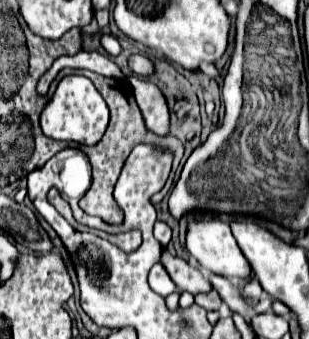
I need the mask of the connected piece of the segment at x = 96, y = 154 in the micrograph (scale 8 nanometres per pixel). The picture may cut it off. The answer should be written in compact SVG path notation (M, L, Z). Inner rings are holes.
M93 79L93 83L95 83L97 91L101 93L101 97L105 99L105 103L107 103L107 107L109 107L109 111L111 111L111 121L109 121L105 135L101 137L99 143L95 143L95 145L91 145L91 147L79 143L79 149L89 155L92 166L91 186L84 197L80 199L79 207L81 207L85 213L89 213L89 215L103 217L105 223L117 225L123 221L124 215L122 212L119 212L122 211L122 209L119 209L119 205L117 205L117 202L113 199L113 185L115 185L115 181L117 181L117 177L119 177L119 171L121 171L121 167L123 167L127 155L131 153L131 149L133 149L135 145L139 145L139 143L147 143L147 145L153 145L153 147L167 145L169 151L171 151L173 157L175 157L175 167L177 167L177 163L179 163L179 159L181 159L181 155L183 155L183 145L181 145L175 137L171 137L171 135L169 135L167 139L165 139L165 137L159 139L157 135L153 135L153 133L149 133L149 131L145 129L143 119L141 119L141 111L139 111L139 107L137 107L137 103L135 103L135 99L133 99L133 95L131 95L131 87L129 87L129 83L127 83L125 79Z

